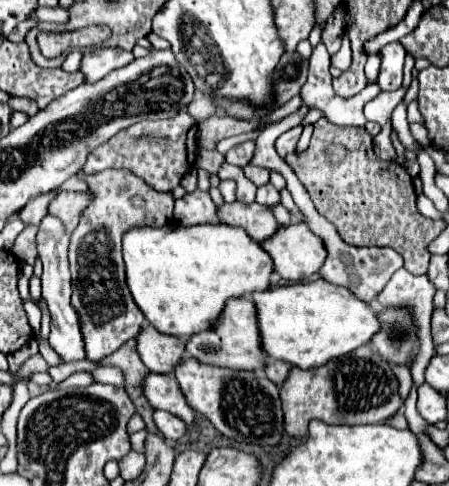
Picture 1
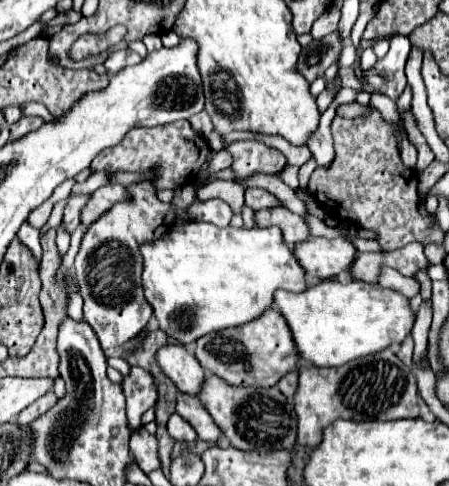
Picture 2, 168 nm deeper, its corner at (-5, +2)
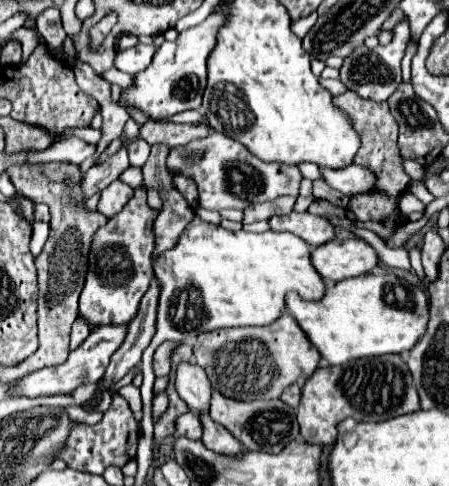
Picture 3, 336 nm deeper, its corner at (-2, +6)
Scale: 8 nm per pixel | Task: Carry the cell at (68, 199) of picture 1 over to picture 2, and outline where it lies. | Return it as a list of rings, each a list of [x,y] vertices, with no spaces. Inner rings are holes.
[[[102,186],[96,192],[90,194],[90,200],[86,202],[86,208],[80,212],[82,224],[90,226],[94,220],[98,220],[106,210],[112,208],[112,204],[126,200],[128,192],[124,186]]]

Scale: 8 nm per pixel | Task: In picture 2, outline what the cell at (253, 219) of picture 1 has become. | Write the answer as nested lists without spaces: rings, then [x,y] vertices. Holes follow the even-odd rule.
[[[280,206],[278,208],[262,208],[262,212],[254,212],[254,222],[256,222],[256,226],[272,226],[272,224],[278,226],[290,248],[296,242],[302,242],[310,236],[302,216],[292,214],[290,210],[280,208]]]

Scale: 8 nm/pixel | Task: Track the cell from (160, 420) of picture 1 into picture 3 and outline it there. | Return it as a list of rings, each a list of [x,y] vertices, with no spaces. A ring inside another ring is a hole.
[[[187,412],[183,416],[177,418],[177,430],[175,434],[191,438],[191,440],[201,440],[203,436],[203,428],[201,428],[201,420],[195,412]]]

